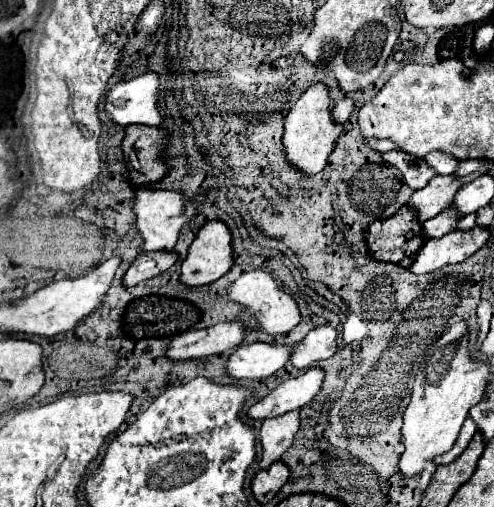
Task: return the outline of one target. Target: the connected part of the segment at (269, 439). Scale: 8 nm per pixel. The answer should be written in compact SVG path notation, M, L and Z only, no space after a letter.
M299 409L289 411L281 417L275 419L265 419L261 425L261 445L263 445L263 455L261 455L261 469L269 469L271 463L275 463L293 443L295 433L299 431Z

